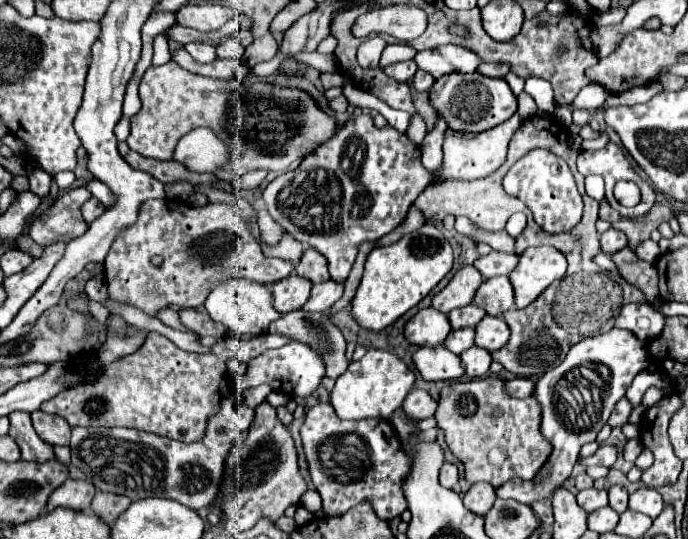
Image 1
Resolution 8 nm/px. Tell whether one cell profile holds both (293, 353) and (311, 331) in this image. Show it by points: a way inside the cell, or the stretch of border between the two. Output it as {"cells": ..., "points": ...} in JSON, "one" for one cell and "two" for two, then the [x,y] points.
{"cells":"two","points":[[291,341],[306,344],[307,347],[315,350],[323,360],[326,376]]}

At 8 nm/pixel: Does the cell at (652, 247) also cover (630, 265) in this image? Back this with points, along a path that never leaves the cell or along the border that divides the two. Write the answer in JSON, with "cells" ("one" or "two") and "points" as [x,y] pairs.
{"cells":"two","points":[[633,249],[635,255],[640,260],[643,260],[647,263],[655,263]]}

